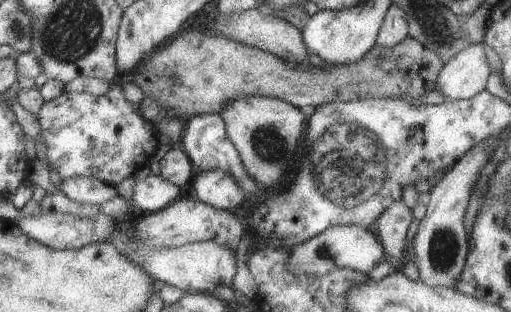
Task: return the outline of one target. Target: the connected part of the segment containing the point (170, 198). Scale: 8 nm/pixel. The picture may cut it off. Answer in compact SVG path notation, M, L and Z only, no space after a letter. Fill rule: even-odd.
M149 175L135 180L130 202L138 215L154 213L174 202L179 190L160 176Z

